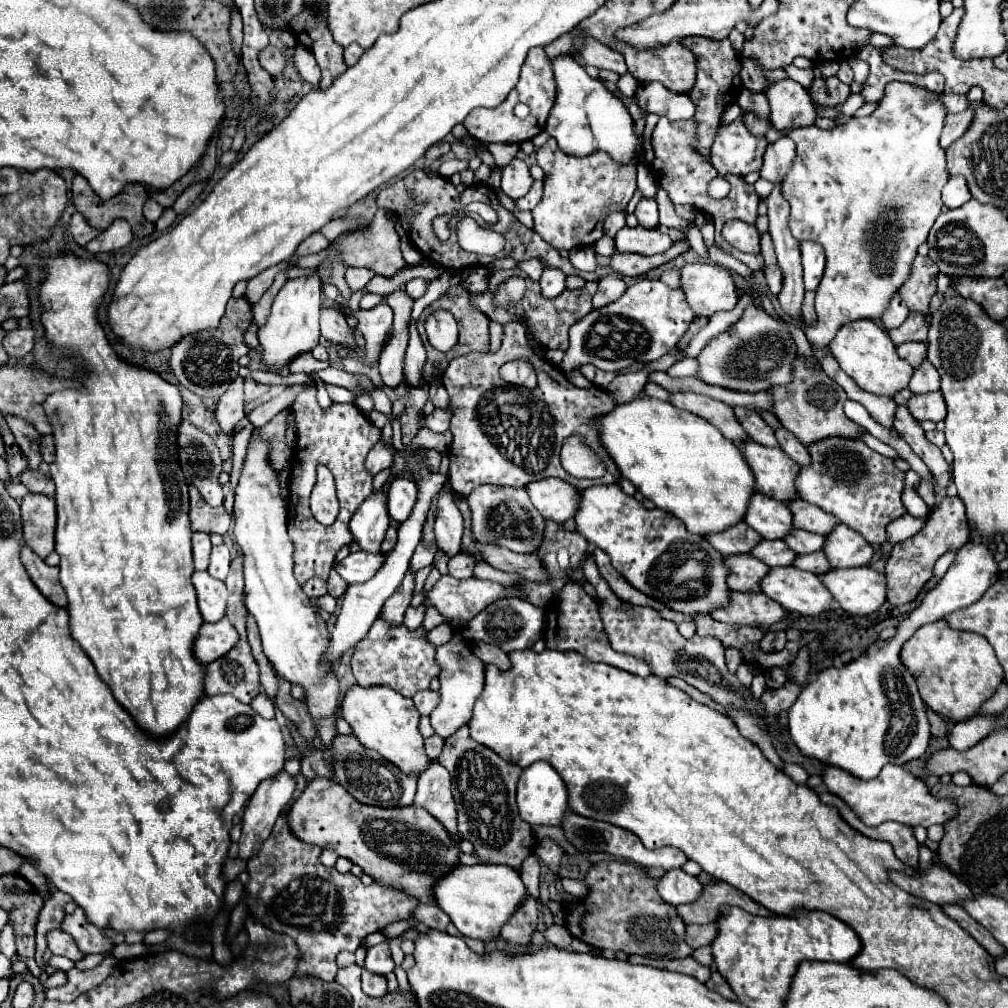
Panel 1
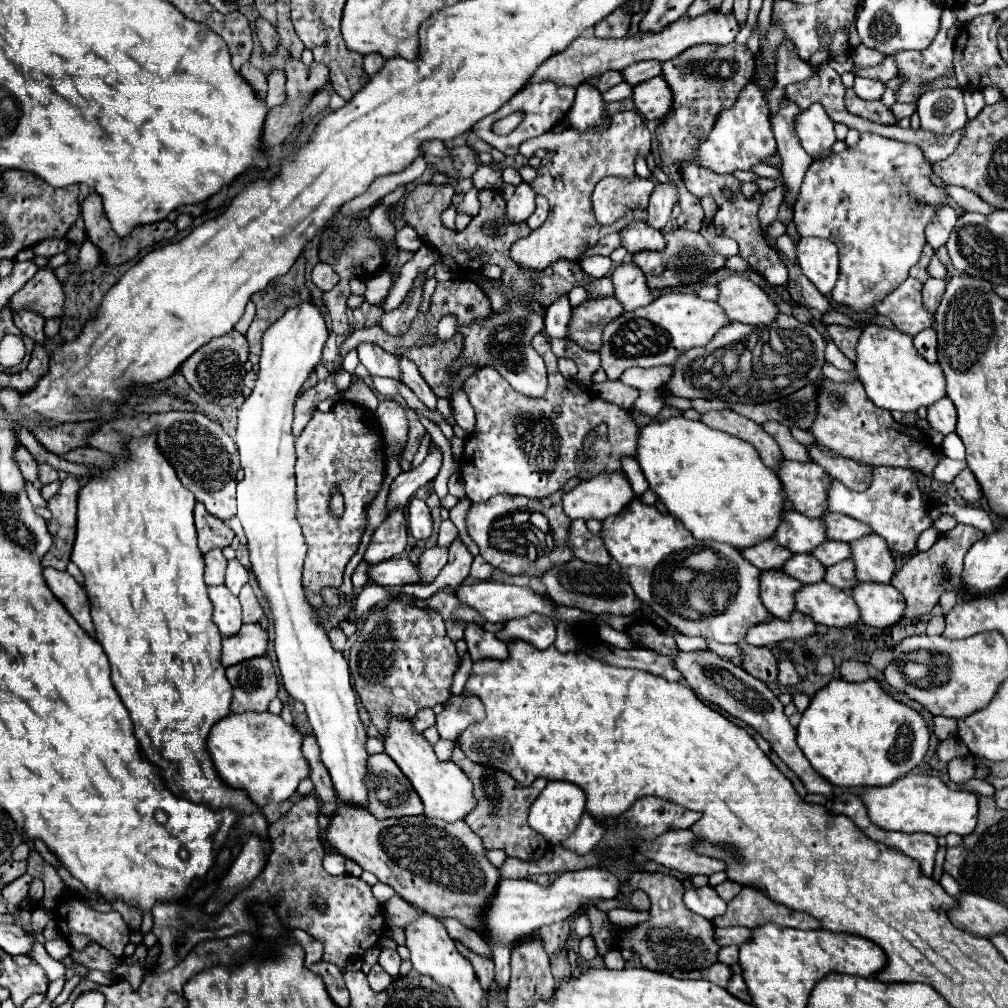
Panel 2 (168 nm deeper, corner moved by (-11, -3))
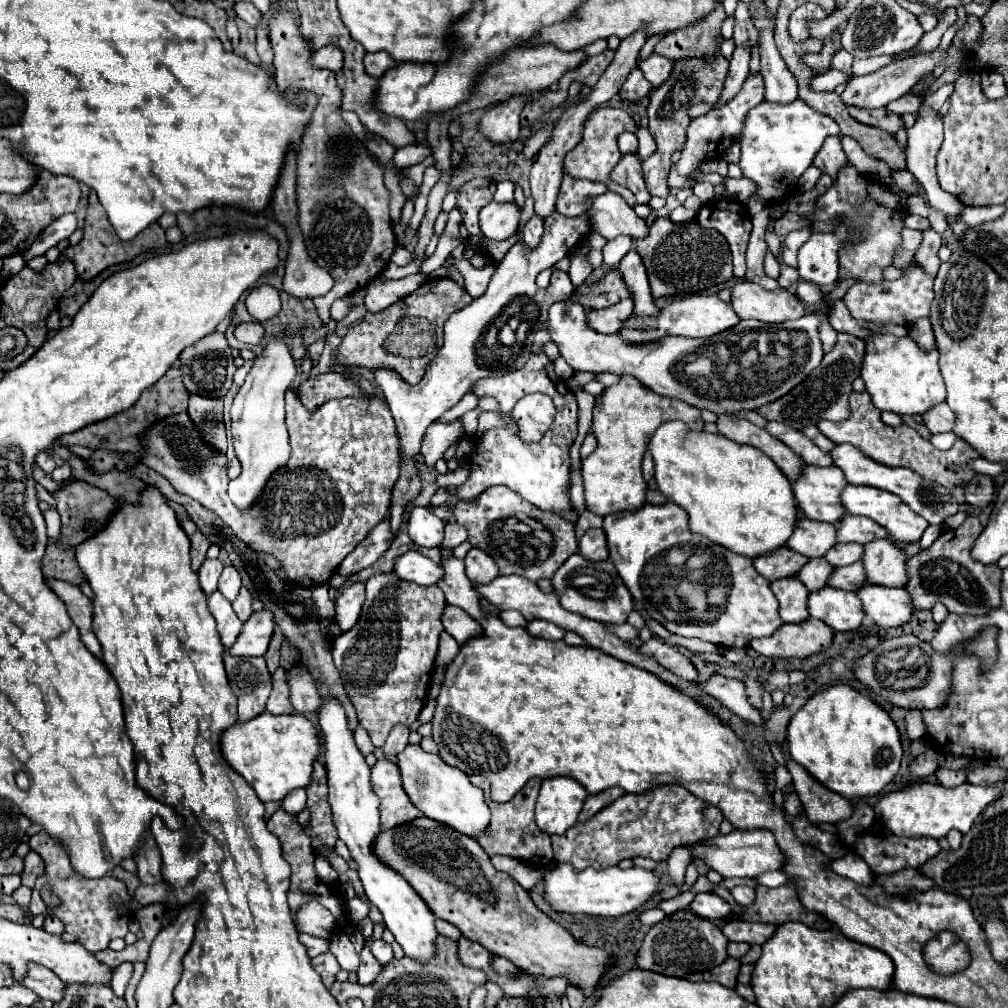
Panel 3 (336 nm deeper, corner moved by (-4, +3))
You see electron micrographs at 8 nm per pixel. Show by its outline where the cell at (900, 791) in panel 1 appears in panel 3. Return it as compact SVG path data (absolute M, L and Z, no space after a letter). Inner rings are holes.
M912 782L908 786L902 786L900 790L884 794L874 806L874 812L878 820L896 836L942 838L952 828L966 834L974 824L974 820L980 816L980 812L988 806L988 802L994 802L1000 796L1002 792L992 786L984 788L968 782L954 788L946 788L936 782Z

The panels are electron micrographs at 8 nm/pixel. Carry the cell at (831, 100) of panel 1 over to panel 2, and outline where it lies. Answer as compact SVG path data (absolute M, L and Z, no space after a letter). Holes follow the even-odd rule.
M847 90L847 94L845 94L845 108L851 114L867 118L871 122L879 122L879 124L895 124L897 122L891 108L885 106L881 100L875 100L875 102L861 100L859 96L855 96L853 90Z

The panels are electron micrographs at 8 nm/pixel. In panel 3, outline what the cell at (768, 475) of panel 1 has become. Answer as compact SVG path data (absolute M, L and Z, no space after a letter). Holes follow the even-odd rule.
M804 464L800 476L792 482L792 492L796 498L796 506L800 512L810 518L810 520L820 520L820 522L830 522L836 524L838 518L844 516L844 508L840 506L840 490L846 486L842 470L838 466L812 466Z

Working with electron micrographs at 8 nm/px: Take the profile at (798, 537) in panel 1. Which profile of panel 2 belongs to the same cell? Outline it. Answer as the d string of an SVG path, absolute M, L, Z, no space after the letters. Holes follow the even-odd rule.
M827 540L825 544L821 544L819 548L815 548L813 556L823 564L823 566L833 566L841 560L851 558L851 546L843 544L843 542L831 542Z

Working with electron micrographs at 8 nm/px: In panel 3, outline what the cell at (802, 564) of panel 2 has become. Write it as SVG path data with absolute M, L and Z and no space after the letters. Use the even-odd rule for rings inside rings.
M810 558L800 572L796 574L796 578L812 592L812 590L820 590L826 586L828 574L834 570L832 564L826 562L826 558Z

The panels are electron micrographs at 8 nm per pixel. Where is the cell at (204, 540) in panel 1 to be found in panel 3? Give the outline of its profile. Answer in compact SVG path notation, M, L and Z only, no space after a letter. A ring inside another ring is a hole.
M206 558L198 570L198 576L200 576L200 586L206 594L212 594L218 586L218 576L220 576L220 570L222 570L222 562L218 558Z

